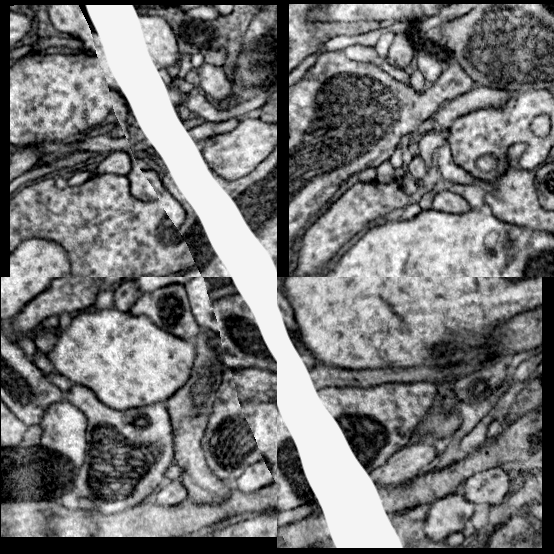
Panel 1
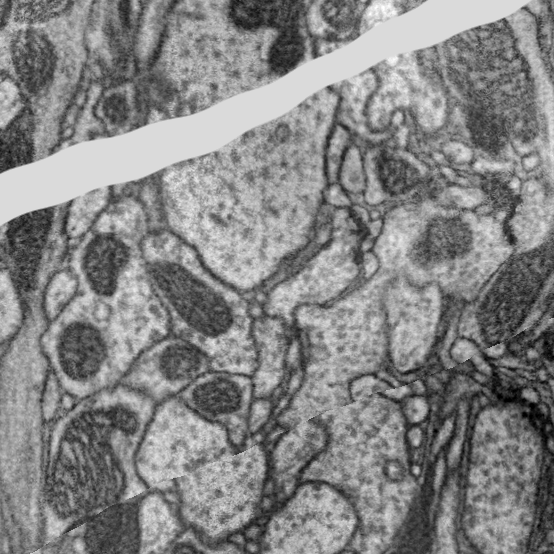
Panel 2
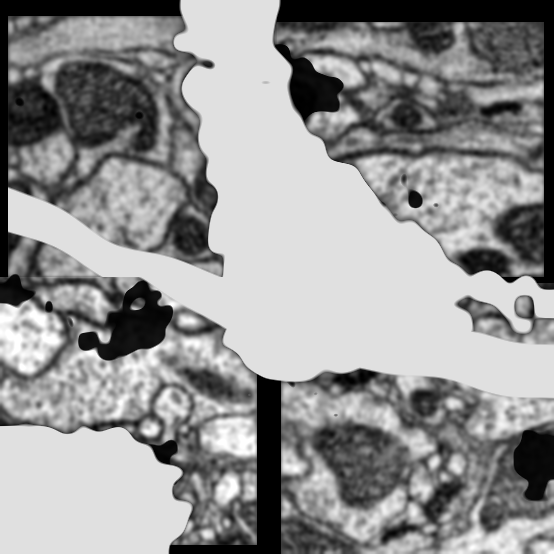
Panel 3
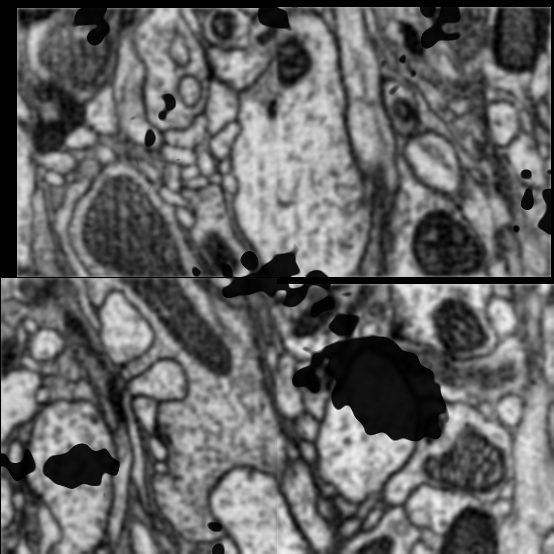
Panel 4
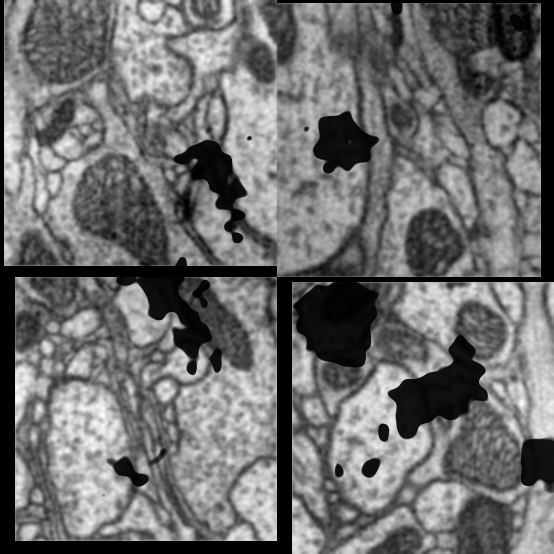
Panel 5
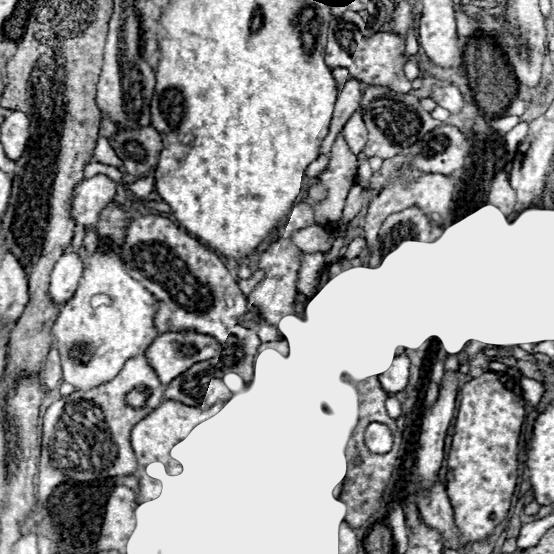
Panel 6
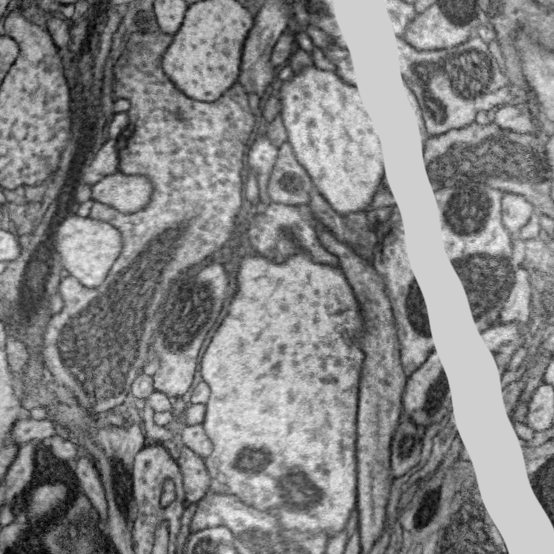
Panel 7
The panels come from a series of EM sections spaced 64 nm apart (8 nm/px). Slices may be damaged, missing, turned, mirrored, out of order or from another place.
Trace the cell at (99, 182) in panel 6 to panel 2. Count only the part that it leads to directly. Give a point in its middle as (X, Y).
(91, 198)

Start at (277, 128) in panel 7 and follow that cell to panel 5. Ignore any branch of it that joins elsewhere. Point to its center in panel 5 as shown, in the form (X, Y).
(313, 412)

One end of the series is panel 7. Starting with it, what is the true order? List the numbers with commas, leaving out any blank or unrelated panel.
7, 4, 1, 5, 3, 2, 6

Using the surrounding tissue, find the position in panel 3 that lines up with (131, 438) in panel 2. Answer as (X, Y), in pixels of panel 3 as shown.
(138, 149)

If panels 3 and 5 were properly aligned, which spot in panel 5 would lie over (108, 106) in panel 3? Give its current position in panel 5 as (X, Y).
(478, 437)

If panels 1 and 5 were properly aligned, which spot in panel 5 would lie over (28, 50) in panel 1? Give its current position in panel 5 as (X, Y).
(37, 460)

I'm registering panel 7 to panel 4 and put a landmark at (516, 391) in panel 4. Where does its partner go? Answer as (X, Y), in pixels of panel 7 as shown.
(515, 142)

